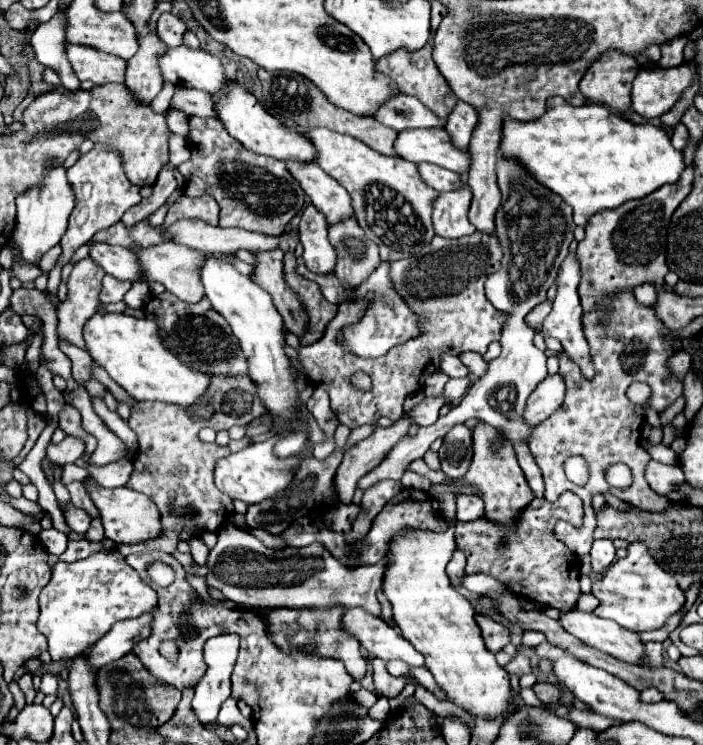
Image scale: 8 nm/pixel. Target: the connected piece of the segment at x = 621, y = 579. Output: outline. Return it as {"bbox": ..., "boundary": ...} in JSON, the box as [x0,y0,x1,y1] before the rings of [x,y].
{"bbox":[592,542,684,632],"boundary":[[[632,542],[628,544],[628,556],[616,560],[600,580],[592,582],[592,594],[600,600],[594,614],[600,618],[614,620],[626,630],[632,632],[644,632],[644,630],[656,630],[662,628],[668,620],[668,616],[676,614],[684,604],[684,592],[676,584],[674,576],[664,572],[660,564],[652,558],[648,552],[648,546],[644,542]]]}

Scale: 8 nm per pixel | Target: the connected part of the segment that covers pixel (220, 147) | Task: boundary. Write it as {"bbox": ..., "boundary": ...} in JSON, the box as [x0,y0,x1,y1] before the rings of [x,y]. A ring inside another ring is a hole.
{"bbox":[178,118,304,236],"boundary":[[[190,118],[188,146],[192,158],[178,166],[178,172],[186,180],[184,194],[214,196],[220,206],[220,226],[240,226],[250,232],[264,232],[266,236],[280,236],[286,224],[302,210],[304,190],[290,176],[284,162],[272,160],[270,156],[260,156],[248,152],[238,140],[228,136],[220,120],[216,118]]]}

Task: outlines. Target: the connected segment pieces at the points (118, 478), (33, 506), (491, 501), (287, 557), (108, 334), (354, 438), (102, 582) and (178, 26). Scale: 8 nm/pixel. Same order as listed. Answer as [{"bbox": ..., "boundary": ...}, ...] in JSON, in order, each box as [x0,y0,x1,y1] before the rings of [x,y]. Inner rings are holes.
[{"bbox":[75,454,132,488],"boundary":[[[84,454],[75,462],[79,467],[85,468],[90,472],[92,478],[96,478],[96,482],[100,486],[108,486],[108,488],[116,488],[116,486],[124,486],[126,480],[132,474],[132,460],[130,458],[122,458],[120,462],[108,464],[104,468],[96,468],[96,466],[88,465],[84,461]]]},{"bbox":[8,496,44,514],"boundary":[[[8,496],[8,502],[16,508],[16,510],[20,510],[20,512],[24,512],[24,514],[42,514],[44,510],[38,506],[38,502],[30,502],[30,500],[26,500],[26,498],[10,498]]]},{"bbox":[430,422,534,524],"boundary":[[[478,422],[472,430],[472,438],[474,438],[474,458],[472,464],[466,472],[466,476],[452,480],[452,484],[436,484],[430,488],[430,496],[438,498],[440,492],[452,492],[456,494],[458,488],[462,486],[474,486],[478,488],[478,496],[484,500],[484,508],[486,508],[486,516],[494,522],[502,522],[502,524],[512,524],[514,518],[518,516],[518,512],[522,508],[528,506],[528,502],[534,498],[520,466],[516,460],[516,452],[512,448],[512,444],[508,444],[508,440],[500,440],[500,448],[492,450],[492,444],[496,442],[496,438],[500,438],[498,430],[492,428],[490,424]]]},{"bbox":[206,522,386,616],"boundary":[[[232,522],[224,524],[218,532],[218,544],[210,550],[208,556],[208,574],[206,584],[220,590],[226,600],[232,600],[240,606],[250,608],[294,608],[294,610],[330,610],[336,606],[350,608],[360,606],[374,616],[380,616],[380,604],[376,600],[376,592],[382,586],[386,560],[380,560],[372,566],[348,568],[340,564],[322,544],[310,544],[304,548],[282,548],[270,550],[266,548],[254,534],[234,526]]]},{"bbox":[84,312,210,416],"boundary":[[[96,312],[84,324],[86,352],[92,360],[102,366],[112,380],[116,380],[136,400],[160,400],[192,408],[194,416],[210,416],[210,408],[198,408],[196,400],[204,394],[210,384],[210,376],[186,368],[172,352],[168,352],[158,336],[158,326],[150,318],[134,318],[128,314],[100,314]]]},{"bbox":[344,424,380,450],"boundary":[[[374,424],[374,426],[362,426],[362,428],[352,430],[352,432],[350,432],[350,438],[348,438],[346,446],[344,446],[344,450],[346,450],[348,446],[352,446],[352,444],[356,444],[356,442],[364,440],[364,438],[368,438],[368,436],[374,432],[374,428],[376,428],[376,426],[380,426],[380,424]]]},{"bbox":[38,550,156,660],"boundary":[[[100,550],[74,564],[56,564],[50,582],[40,594],[38,630],[48,638],[52,660],[68,660],[96,644],[112,624],[150,612],[156,600],[156,592],[140,580],[118,550]]]},{"bbox":[158,12,186,46],"boundary":[[[170,12],[160,14],[160,18],[158,18],[158,34],[160,34],[160,40],[166,46],[180,46],[184,32],[186,32],[186,24],[180,18],[176,18]]]}]

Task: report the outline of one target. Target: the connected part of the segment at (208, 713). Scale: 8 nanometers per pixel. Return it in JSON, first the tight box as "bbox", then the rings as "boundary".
{"bbox":[192,634,240,726],"boundary":[[[220,634],[210,638],[204,646],[204,660],[208,670],[194,688],[192,708],[204,726],[216,722],[222,702],[230,696],[230,674],[238,656],[240,638],[236,634]]]}

